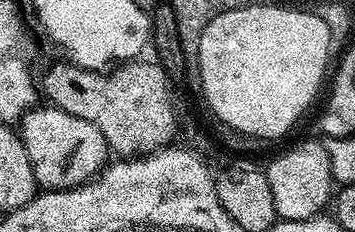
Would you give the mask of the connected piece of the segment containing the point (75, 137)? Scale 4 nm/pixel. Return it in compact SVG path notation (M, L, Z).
M33 108L19 121L18 131L26 146L26 154L30 154L36 183L44 190L77 188L79 184L85 184L105 167L107 156L110 156L106 138L96 124L86 118L74 118L74 114L61 108Z

